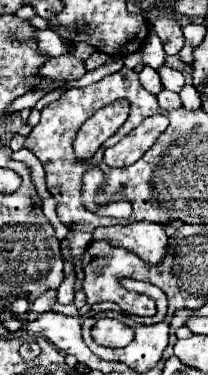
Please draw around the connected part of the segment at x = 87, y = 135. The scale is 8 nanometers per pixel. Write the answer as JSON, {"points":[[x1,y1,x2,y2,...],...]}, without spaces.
{"points":[[117,101,109,107,99,109,91,119,87,119,75,139,77,157,91,159,93,153,121,127,127,113,129,113,129,105,125,101]]}

